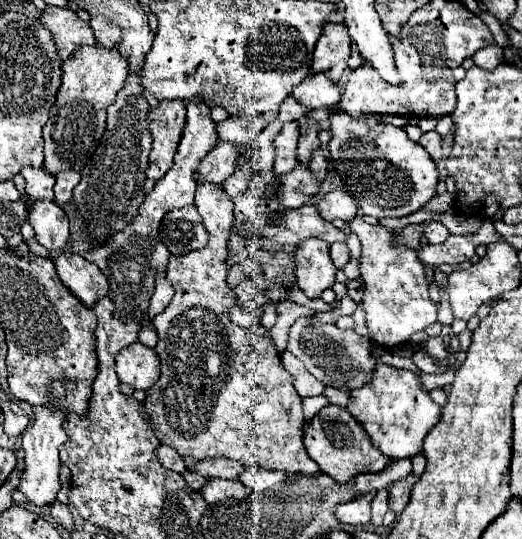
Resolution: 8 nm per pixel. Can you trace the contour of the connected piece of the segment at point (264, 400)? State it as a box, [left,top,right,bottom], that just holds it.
[144,184,302,468]

